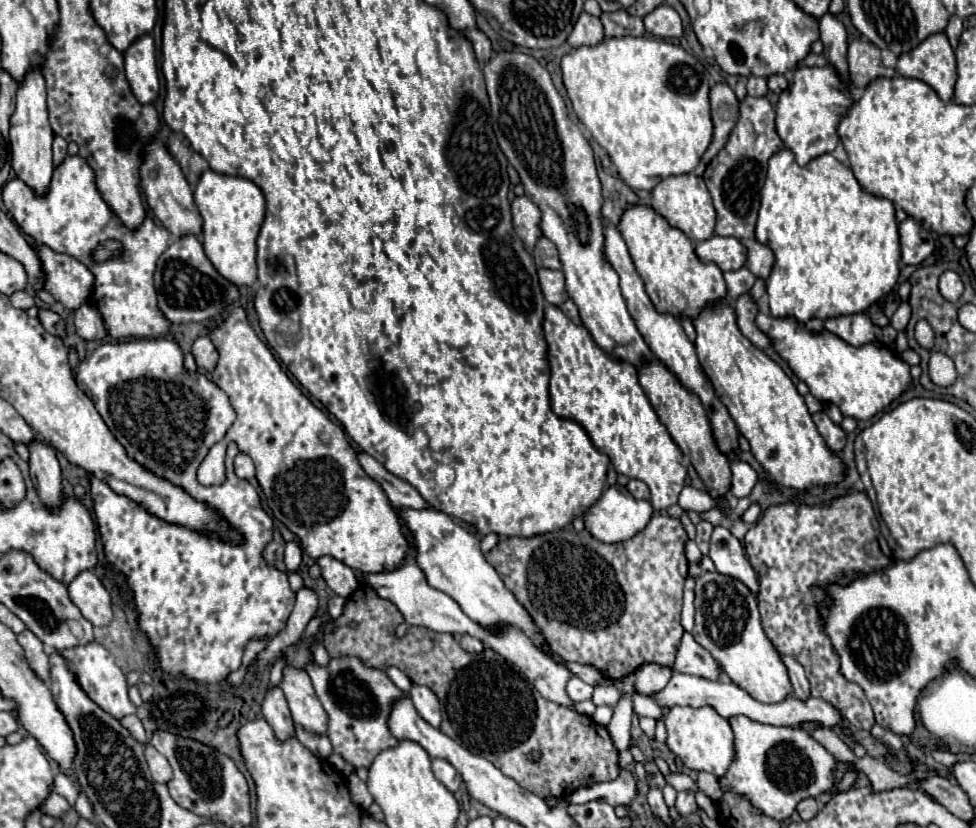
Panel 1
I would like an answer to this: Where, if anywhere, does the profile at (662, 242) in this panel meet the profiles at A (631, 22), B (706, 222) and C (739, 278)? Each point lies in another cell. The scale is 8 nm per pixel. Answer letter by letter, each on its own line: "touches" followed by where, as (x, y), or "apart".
A: apart
B: touches (670, 223)
C: touches (725, 285)

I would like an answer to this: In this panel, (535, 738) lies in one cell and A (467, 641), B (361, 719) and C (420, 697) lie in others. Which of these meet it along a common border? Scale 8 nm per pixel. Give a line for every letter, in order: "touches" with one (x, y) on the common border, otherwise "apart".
A: touches (468, 651)
B: touches (360, 662)
C: touches (436, 698)

